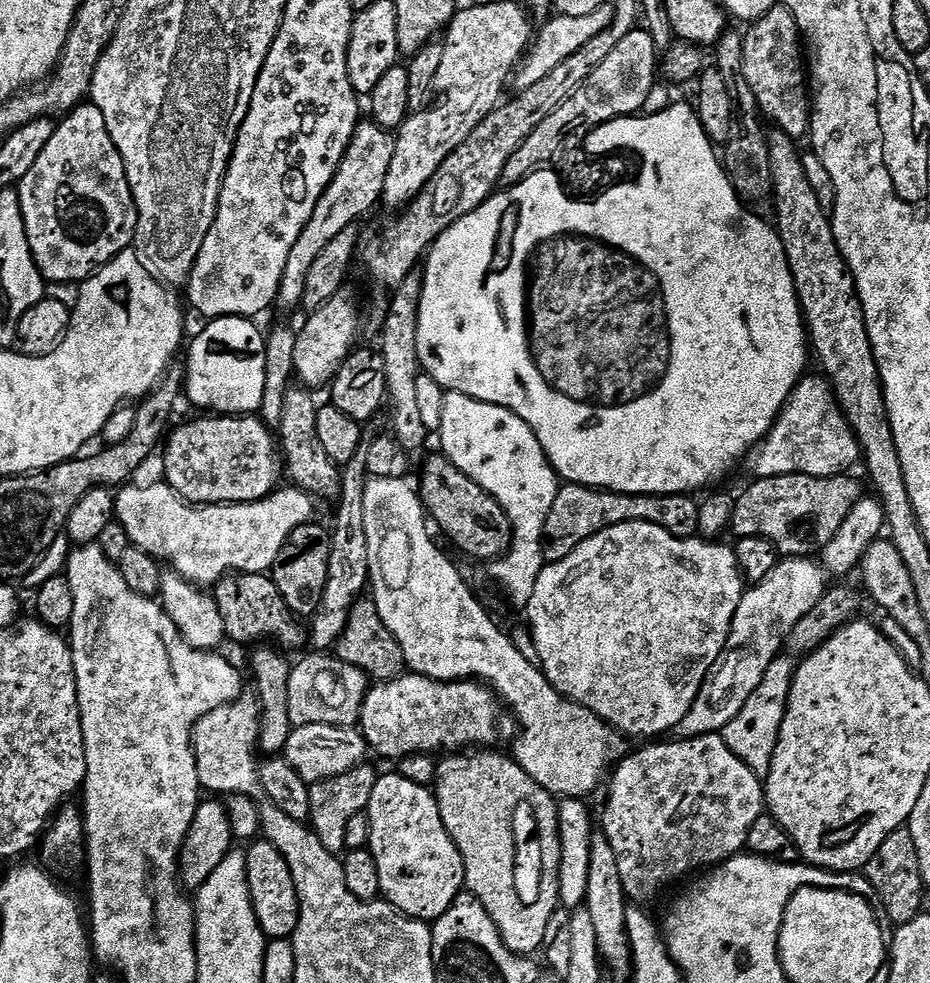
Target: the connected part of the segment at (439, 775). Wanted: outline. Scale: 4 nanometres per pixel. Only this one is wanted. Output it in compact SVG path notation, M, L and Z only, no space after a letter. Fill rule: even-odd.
M476 750L473 756L468 754L448 754L436 765L436 779L434 781L434 791L436 801L440 804L440 813L444 819L444 825L448 827L448 832L455 840L460 853L464 855L464 882L467 891L471 895L479 898L484 903L484 909L492 915L492 920L500 928L500 937L504 940L504 945L525 958L535 957L535 952L545 947L548 938L548 927L552 922L552 915L556 909L561 907L560 903L560 813L558 811L557 797L546 791L526 770L515 763L504 761L504 756L500 752L484 752L488 750Z

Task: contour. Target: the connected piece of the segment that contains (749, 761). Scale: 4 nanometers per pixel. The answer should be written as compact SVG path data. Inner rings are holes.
M784 654L773 658L754 694L746 698L746 706L742 706L736 717L722 729L724 741L730 750L734 750L734 754L738 754L738 758L742 758L742 762L746 762L746 766L750 766L750 770L754 770L754 774L761 778L768 775L782 722L786 718L788 691L792 689L794 675L794 664L790 661L792 660Z

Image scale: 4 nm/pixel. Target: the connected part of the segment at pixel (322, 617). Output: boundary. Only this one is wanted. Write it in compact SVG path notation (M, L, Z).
M370 422L363 427L362 442L358 444L357 453L354 457L350 458L350 462L343 465L341 469L340 487L338 489L338 497L340 502L338 504L338 512L336 514L336 522L332 525L332 546L330 554L329 569L327 571L327 584L326 590L323 592L323 602L321 609L316 613L311 621L312 624L312 645L317 651L329 651L335 643L343 637L344 631L348 626L348 619L351 616L353 605L356 603L357 598L362 594L363 589L367 589L371 579L371 560L369 558L369 542L366 538L365 528L365 486L369 479L368 464L370 447L377 437L381 435L381 428L379 429L377 423Z

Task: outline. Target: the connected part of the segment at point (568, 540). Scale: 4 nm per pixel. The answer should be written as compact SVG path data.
M565 483L556 495L556 501L546 521L547 559L555 562L566 558L583 540L622 522L650 522L662 526L662 530L683 540L693 539L700 531L700 504L696 498L692 494L631 496L621 492L609 492L603 488L585 488L583 484Z

